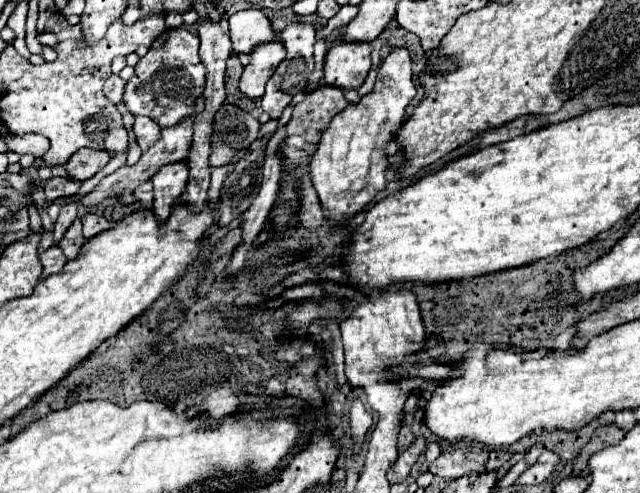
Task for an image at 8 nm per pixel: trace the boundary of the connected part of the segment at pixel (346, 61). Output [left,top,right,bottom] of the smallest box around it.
[322,37,370,89]

